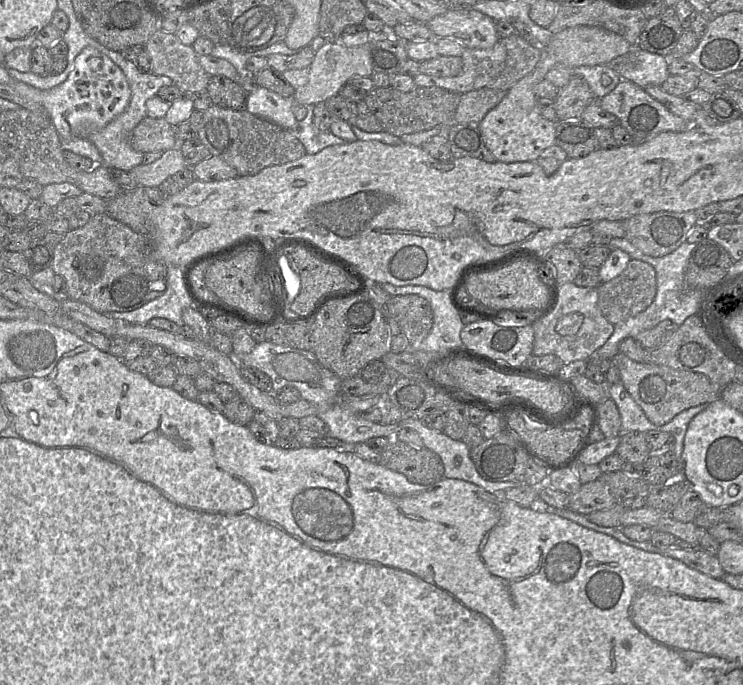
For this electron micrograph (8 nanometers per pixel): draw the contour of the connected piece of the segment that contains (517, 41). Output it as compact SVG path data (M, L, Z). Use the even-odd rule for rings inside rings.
M519 34L500 38L489 48L465 48L461 58L462 72L457 76L440 77L424 73L414 76L417 86L441 87L458 94L467 93L481 88L492 88L508 91L517 81L531 73L540 60L542 49L538 45L531 45Z

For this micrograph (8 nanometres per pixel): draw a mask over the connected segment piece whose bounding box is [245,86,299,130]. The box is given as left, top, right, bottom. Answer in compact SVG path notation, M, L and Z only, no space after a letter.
M259 86L255 91L248 93L245 109L253 115L291 130L299 122L293 113L293 106L293 97L284 97Z

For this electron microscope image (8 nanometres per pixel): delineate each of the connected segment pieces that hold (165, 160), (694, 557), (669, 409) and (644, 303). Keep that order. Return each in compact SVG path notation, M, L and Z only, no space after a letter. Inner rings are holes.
M177 147L164 151L161 158L155 162L148 165L140 164L129 172L139 186L157 188L169 176L187 167L179 147Z
M667 547L661 549L664 551L658 550L657 552L652 553L680 560L687 566L715 579L721 579L726 574L718 557L709 554L701 548L683 549L681 547Z
M618 352L612 360L619 369L620 381L623 386L642 409L647 418L656 425L663 425L670 422L676 415L686 409L701 404L709 404L721 398L722 388L702 373L673 369L668 366L653 363L637 362L620 352Z
M631 259L617 277L598 286L598 306L615 325L648 308L656 292L655 269L644 261Z

